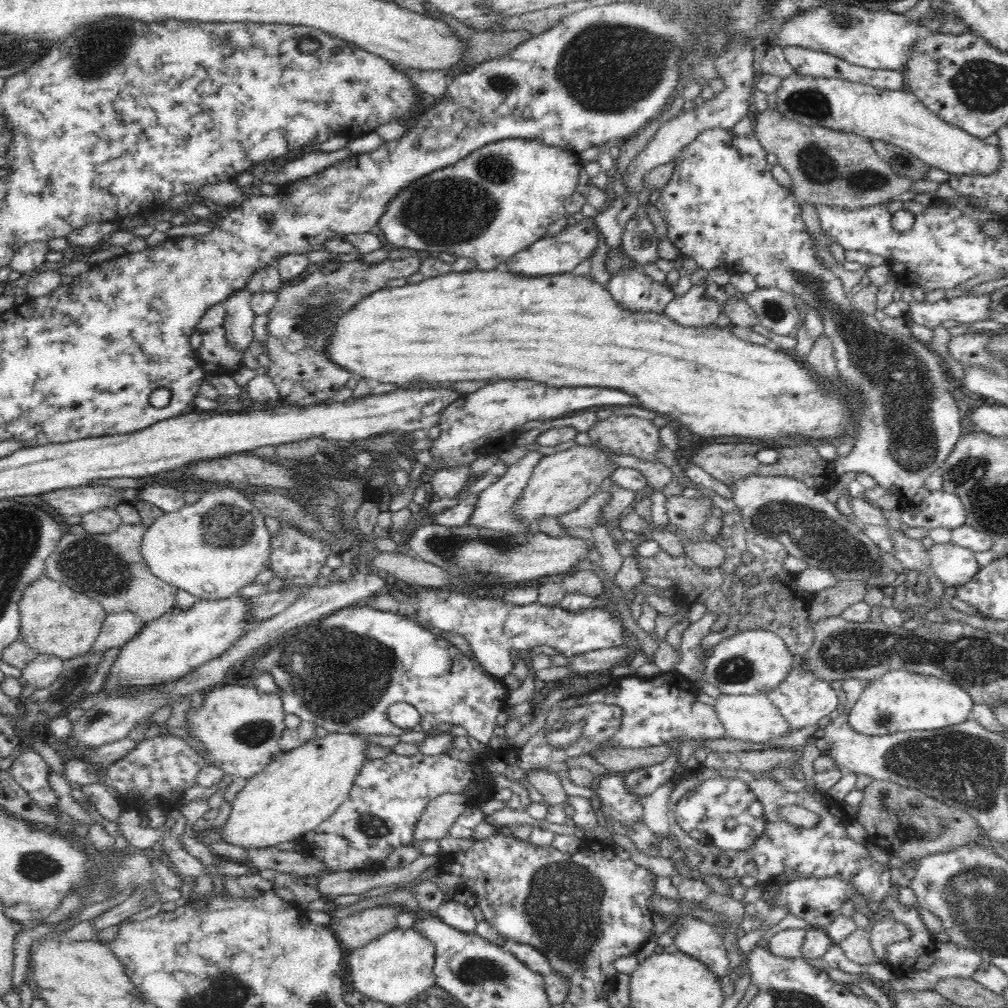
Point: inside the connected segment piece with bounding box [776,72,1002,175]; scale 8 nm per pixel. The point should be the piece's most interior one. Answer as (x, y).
(895, 116)

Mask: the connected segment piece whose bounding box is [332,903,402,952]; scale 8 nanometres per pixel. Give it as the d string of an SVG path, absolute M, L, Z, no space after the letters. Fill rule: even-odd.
M388 903L334 920L332 926L341 947L352 952L395 930L400 913L401 908Z

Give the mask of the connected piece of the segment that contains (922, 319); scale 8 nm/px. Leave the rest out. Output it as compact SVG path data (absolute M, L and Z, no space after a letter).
M988 293L944 298L934 303L913 300L909 302L906 316L913 324L931 329L938 328L946 320L956 320L966 326L979 320L988 320L991 315L988 305Z

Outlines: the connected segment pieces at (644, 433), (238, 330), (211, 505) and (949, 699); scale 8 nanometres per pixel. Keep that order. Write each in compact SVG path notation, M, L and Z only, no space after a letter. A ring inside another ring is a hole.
M610 416L597 421L588 432L590 439L615 454L630 455L646 462L659 462L655 455L662 445L660 429L649 419Z
M244 287L242 290L234 291L226 300L221 302L226 311L223 324L226 339L239 352L240 356L254 339L252 322L254 322L256 313L250 306L252 295Z
M232 488L206 492L194 504L165 513L147 530L140 553L152 573L168 584L200 599L238 595L266 567L272 546L267 517L250 499Z
M904 670L891 671L866 683L862 696L851 708L852 729L866 736L884 736L894 732L940 730L971 718L974 701L960 686L929 675Z

